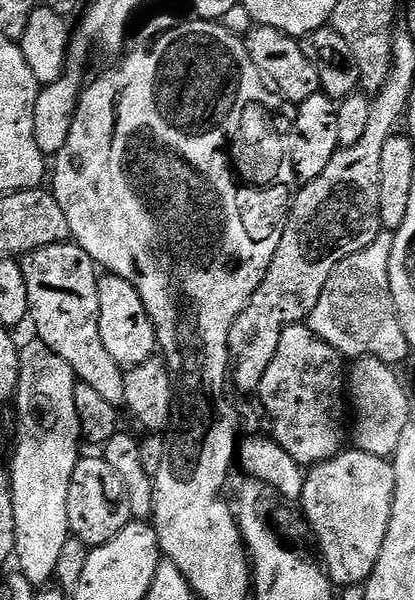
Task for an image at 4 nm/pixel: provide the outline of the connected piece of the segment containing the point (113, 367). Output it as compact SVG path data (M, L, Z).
M76 242L48 244L27 252L19 260L27 282L31 324L37 327L36 339L63 358L82 384L92 386L107 402L125 403L125 372L107 354L99 334L99 269Z

